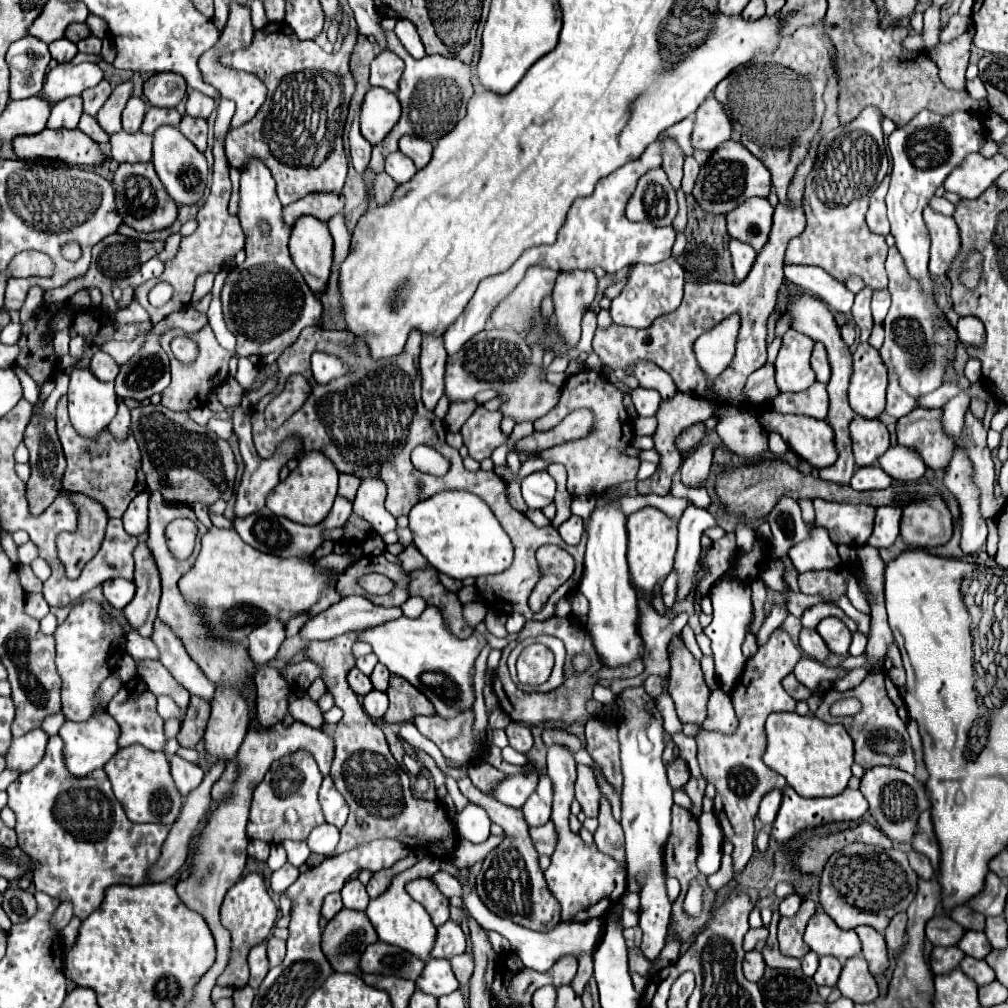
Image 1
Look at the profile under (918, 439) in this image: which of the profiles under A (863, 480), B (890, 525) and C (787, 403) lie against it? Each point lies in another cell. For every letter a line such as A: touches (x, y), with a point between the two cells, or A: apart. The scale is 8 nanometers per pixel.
A: apart
B: apart
C: apart

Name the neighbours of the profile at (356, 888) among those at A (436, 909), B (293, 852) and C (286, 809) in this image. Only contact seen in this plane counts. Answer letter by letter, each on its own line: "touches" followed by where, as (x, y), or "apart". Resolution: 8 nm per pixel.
A: apart
B: apart
C: apart

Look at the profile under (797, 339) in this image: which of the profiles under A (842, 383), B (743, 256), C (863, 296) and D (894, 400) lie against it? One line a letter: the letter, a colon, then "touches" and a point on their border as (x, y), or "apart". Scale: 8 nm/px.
A: touches (804, 334)
B: apart
C: apart
D: apart

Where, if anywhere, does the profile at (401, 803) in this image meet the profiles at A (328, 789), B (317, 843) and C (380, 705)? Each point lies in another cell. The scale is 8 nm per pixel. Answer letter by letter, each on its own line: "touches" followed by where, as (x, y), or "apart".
A: touches (343, 799)
B: touches (337, 843)
C: touches (368, 715)

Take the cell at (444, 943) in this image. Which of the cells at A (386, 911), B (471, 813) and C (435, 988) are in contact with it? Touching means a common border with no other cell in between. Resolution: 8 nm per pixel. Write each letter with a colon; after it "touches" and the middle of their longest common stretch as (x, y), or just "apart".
A: touches (433, 942)
B: apart
C: touches (439, 958)

